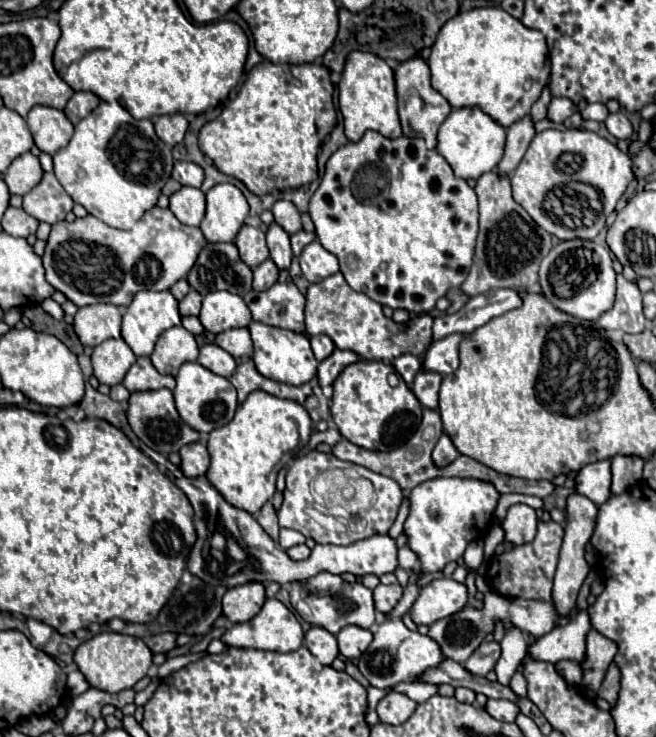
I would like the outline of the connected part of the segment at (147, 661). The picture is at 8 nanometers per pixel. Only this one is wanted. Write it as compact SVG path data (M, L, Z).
M102 632L82 642L74 650L74 662L92 688L104 692L120 692L132 688L140 678L148 674L152 666L152 652L140 638L116 634L116 632Z

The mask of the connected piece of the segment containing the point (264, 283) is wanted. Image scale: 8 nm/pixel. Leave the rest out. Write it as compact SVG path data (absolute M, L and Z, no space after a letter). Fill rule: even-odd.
M266 260L260 266L256 266L252 288L254 290L268 290L268 286L272 286L276 280L278 280L278 268L272 260Z

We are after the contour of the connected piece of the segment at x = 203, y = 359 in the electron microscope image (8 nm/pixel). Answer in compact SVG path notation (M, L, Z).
M204 344L200 348L200 356L198 356L198 362L208 368L210 372L218 374L218 376L224 376L224 378L230 378L236 370L236 362L234 358L222 350L218 344Z

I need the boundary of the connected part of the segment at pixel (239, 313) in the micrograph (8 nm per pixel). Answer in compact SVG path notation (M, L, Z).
M226 291L206 294L198 318L202 326L212 334L220 334L232 328L244 328L252 320L246 302L238 294Z

